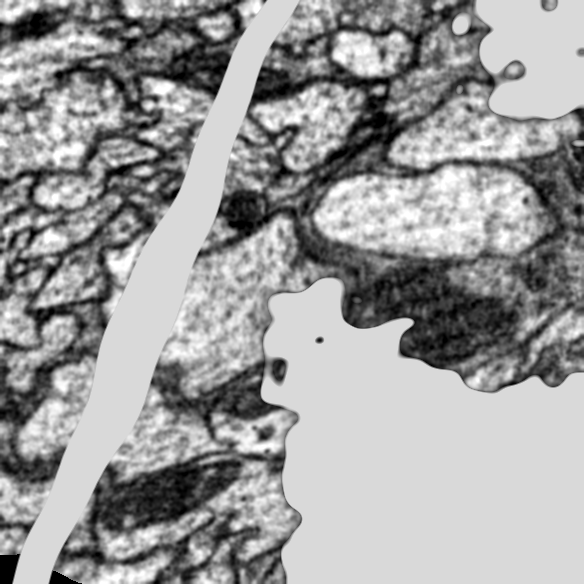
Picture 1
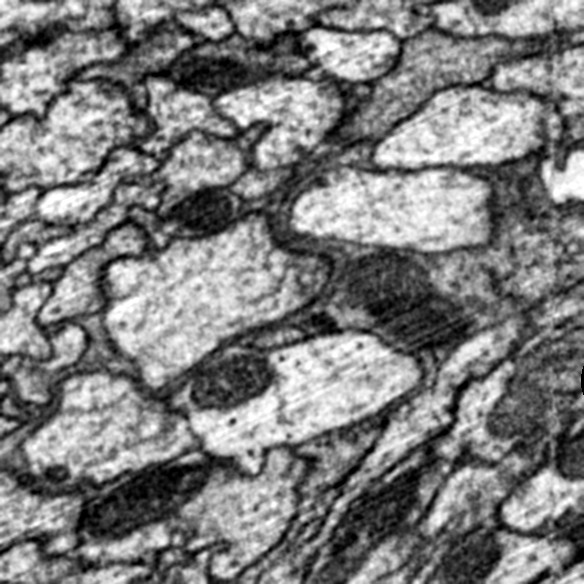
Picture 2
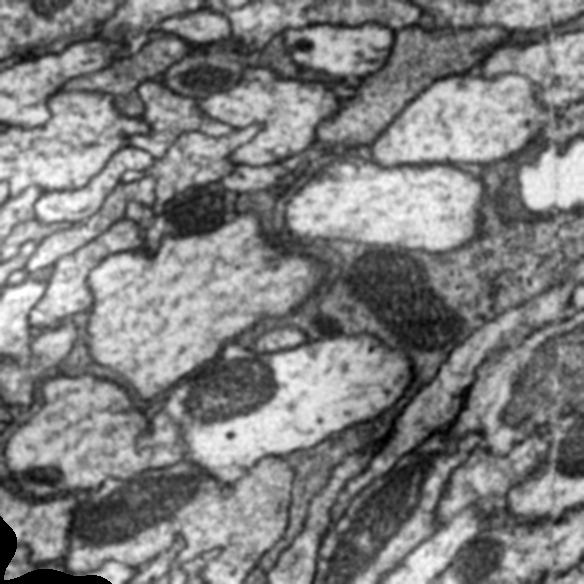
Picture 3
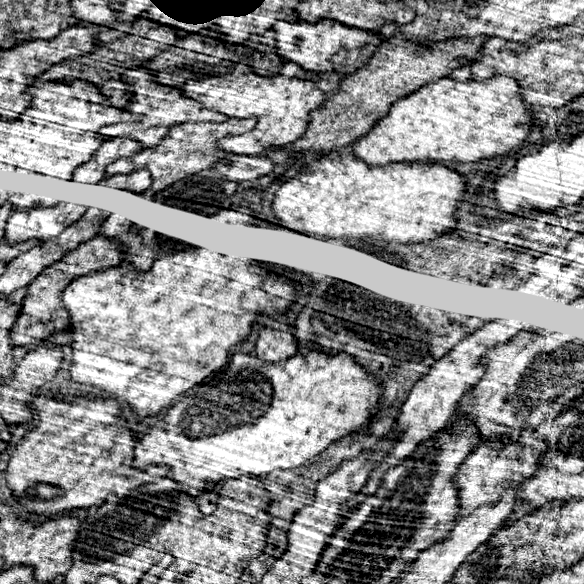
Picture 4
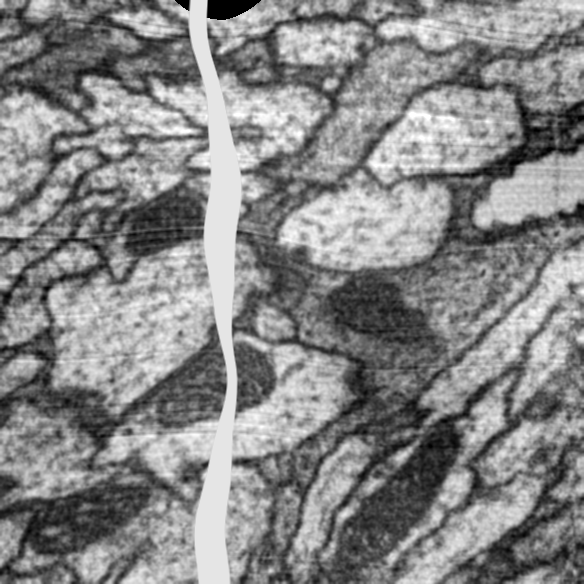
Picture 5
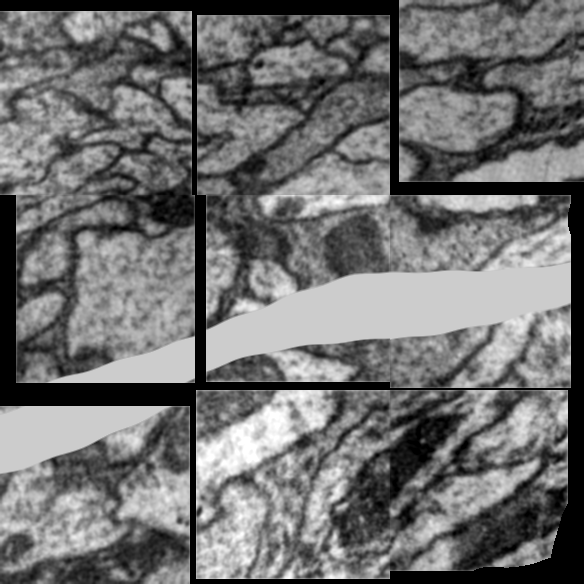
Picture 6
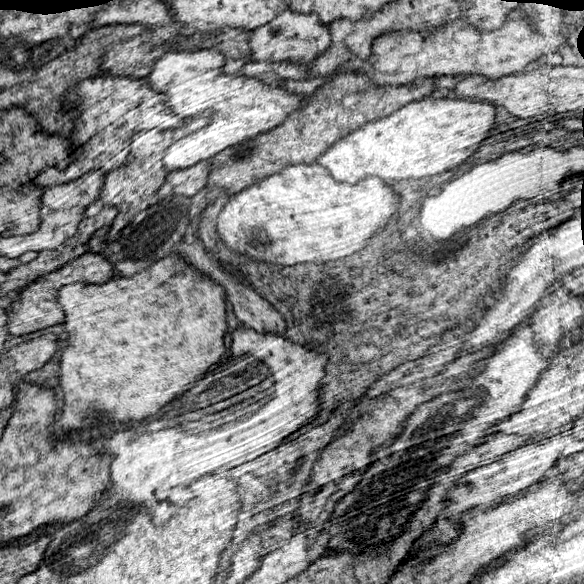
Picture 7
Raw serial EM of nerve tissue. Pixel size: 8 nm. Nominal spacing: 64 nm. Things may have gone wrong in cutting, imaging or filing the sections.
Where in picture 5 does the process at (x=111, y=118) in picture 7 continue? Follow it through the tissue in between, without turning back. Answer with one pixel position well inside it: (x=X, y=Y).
(x=121, y=116)

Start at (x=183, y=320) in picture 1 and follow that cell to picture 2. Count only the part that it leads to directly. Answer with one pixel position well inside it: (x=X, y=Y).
(x=170, y=309)

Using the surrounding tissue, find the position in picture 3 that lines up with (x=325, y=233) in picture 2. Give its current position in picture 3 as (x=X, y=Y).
(x=338, y=227)

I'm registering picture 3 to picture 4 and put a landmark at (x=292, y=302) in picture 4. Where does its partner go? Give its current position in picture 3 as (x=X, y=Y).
(x=298, y=289)

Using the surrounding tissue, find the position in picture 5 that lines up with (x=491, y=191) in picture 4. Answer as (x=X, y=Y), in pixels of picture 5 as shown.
(x=492, y=203)

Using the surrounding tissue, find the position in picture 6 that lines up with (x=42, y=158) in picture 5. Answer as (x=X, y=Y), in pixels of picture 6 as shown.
(x=83, y=143)

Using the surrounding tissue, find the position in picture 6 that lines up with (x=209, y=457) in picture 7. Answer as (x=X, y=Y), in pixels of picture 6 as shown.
(x=214, y=467)

